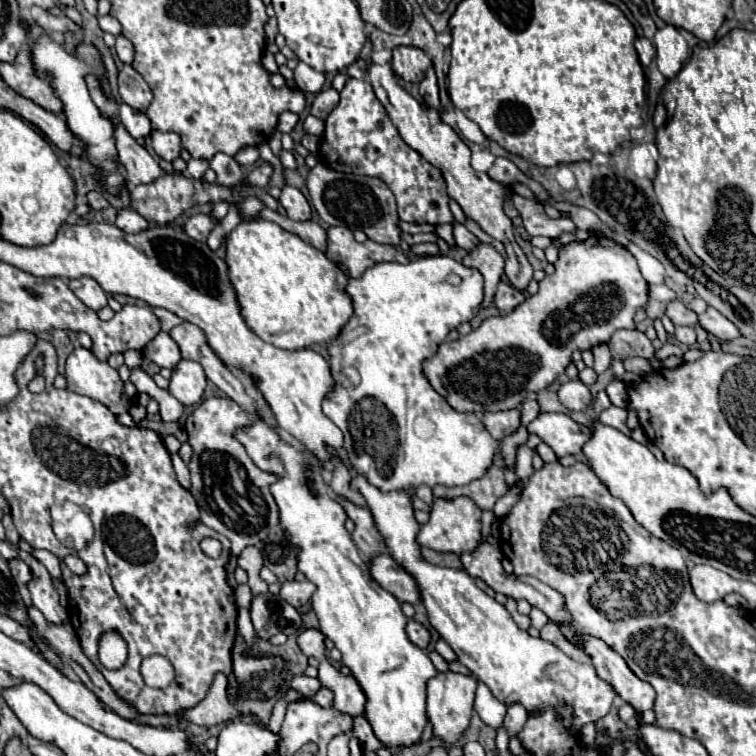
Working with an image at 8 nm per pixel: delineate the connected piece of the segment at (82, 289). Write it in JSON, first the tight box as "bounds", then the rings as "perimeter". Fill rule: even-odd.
{"bounds":[68,277,106,311],"perimeter":[[[78,277],[74,281],[68,281],[68,287],[74,291],[74,295],[84,305],[88,305],[94,311],[98,311],[100,307],[106,305],[106,293],[102,291],[102,287],[92,277]]]}

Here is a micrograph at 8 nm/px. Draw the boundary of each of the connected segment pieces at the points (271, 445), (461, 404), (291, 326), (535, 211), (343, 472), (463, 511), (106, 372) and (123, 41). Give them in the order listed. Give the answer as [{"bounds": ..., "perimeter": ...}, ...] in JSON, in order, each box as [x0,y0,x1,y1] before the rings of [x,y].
[{"bounds":[236,419,438,749],"perimeter":[[[252,419],[252,427],[244,431],[236,431],[236,439],[246,447],[252,461],[264,469],[272,471],[278,477],[282,477],[278,483],[270,487],[278,509],[280,509],[280,525],[290,533],[290,539],[294,545],[300,547],[298,553],[298,569],[306,575],[308,581],[316,585],[316,593],[312,595],[312,607],[320,621],[320,631],[334,641],[334,645],[342,653],[342,663],[352,671],[354,679],[362,687],[366,695],[366,709],[364,719],[372,725],[374,735],[382,741],[386,749],[392,747],[412,747],[418,745],[422,739],[422,731],[426,727],[426,683],[430,677],[434,677],[438,671],[434,669],[430,657],[410,643],[406,637],[406,615],[400,609],[400,603],[394,595],[384,591],[368,573],[366,561],[358,555],[358,549],[354,541],[350,539],[350,533],[344,529],[346,513],[340,507],[340,503],[334,501],[334,495],[322,475],[322,467],[318,459],[310,453],[306,453],[298,443],[292,439],[282,439],[278,429],[264,421],[264,419]]]},{"bounds":[424,235,648,413],"perimeter":[[[590,235],[586,241],[564,245],[554,267],[554,275],[546,275],[540,281],[540,291],[528,297],[510,315],[490,317],[472,333],[456,341],[444,341],[434,357],[424,361],[424,377],[452,409],[474,413],[518,407],[526,397],[548,387],[560,373],[564,373],[574,349],[592,349],[600,343],[608,343],[618,329],[634,329],[632,319],[636,311],[648,303],[648,283],[638,269],[636,257],[626,247],[604,235]]]},{"bounds":[226,221,352,349],"perimeter":[[[242,221],[226,237],[226,263],[230,269],[230,281],[236,287],[236,295],[246,317],[246,323],[268,343],[282,349],[310,349],[316,343],[326,343],[346,321],[350,319],[352,305],[346,297],[346,275],[330,261],[320,249],[302,241],[298,235],[284,231],[270,221]]]},{"bounds":[512,195,576,237],"perimeter":[[[512,195],[514,207],[518,209],[522,221],[524,221],[524,229],[528,231],[530,237],[534,235],[544,235],[544,237],[560,237],[562,233],[574,233],[576,225],[570,217],[548,217],[544,211],[544,205],[538,201],[530,201],[524,199],[520,195]]]},{"bounds":[330,459,366,507],"perimeter":[[[334,459],[334,465],[336,465],[336,469],[334,469],[334,473],[332,473],[332,483],[330,483],[332,491],[334,491],[334,493],[338,493],[338,495],[348,497],[348,499],[350,499],[352,503],[356,503],[356,505],[366,507],[366,503],[364,503],[362,495],[350,489],[350,477],[352,477],[352,475],[350,475],[348,467],[346,467],[346,465],[342,465],[342,463],[338,463],[336,459]]]},{"bounds":[418,497,482,555],"perimeter":[[[454,497],[450,501],[446,499],[434,499],[432,511],[430,511],[430,521],[422,525],[418,533],[418,543],[422,547],[430,547],[434,551],[452,551],[456,555],[472,551],[480,539],[482,539],[482,509],[470,501],[470,497]]]},{"bounds":[64,347,124,415],"perimeter":[[[76,347],[66,359],[64,377],[68,381],[66,389],[106,405],[114,415],[124,411],[124,383],[120,381],[118,371],[112,369],[108,363],[98,361],[92,351]]]},{"bounds":[114,35,134,63],"perimeter":[[[124,35],[116,37],[116,45],[114,47],[116,47],[116,53],[118,53],[118,57],[120,57],[122,63],[132,63],[132,59],[134,59],[134,47],[132,47],[132,43]]]}]

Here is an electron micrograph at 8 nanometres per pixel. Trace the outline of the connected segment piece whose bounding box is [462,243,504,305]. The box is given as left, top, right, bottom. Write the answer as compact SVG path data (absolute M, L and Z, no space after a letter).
M478 243L476 249L468 251L464 261L466 267L474 267L484 277L484 305L492 303L496 285L502 279L504 273L504 257L490 245L490 243Z

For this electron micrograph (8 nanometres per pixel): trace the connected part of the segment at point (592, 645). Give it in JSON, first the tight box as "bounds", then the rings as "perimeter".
{"bounds":[580,633,656,713],"perimeter":[[[582,633],[580,639],[582,639],[582,651],[592,659],[596,673],[606,683],[610,683],[626,703],[630,703],[638,713],[652,709],[656,693],[650,683],[638,679],[630,671],[626,661],[618,653],[614,653],[614,649],[610,649],[602,639],[586,637],[586,633]]]}

